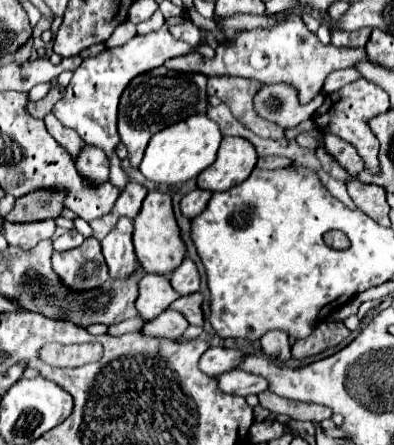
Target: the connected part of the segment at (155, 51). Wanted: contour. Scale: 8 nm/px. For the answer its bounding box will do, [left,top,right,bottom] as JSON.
[52,27,196,191]

